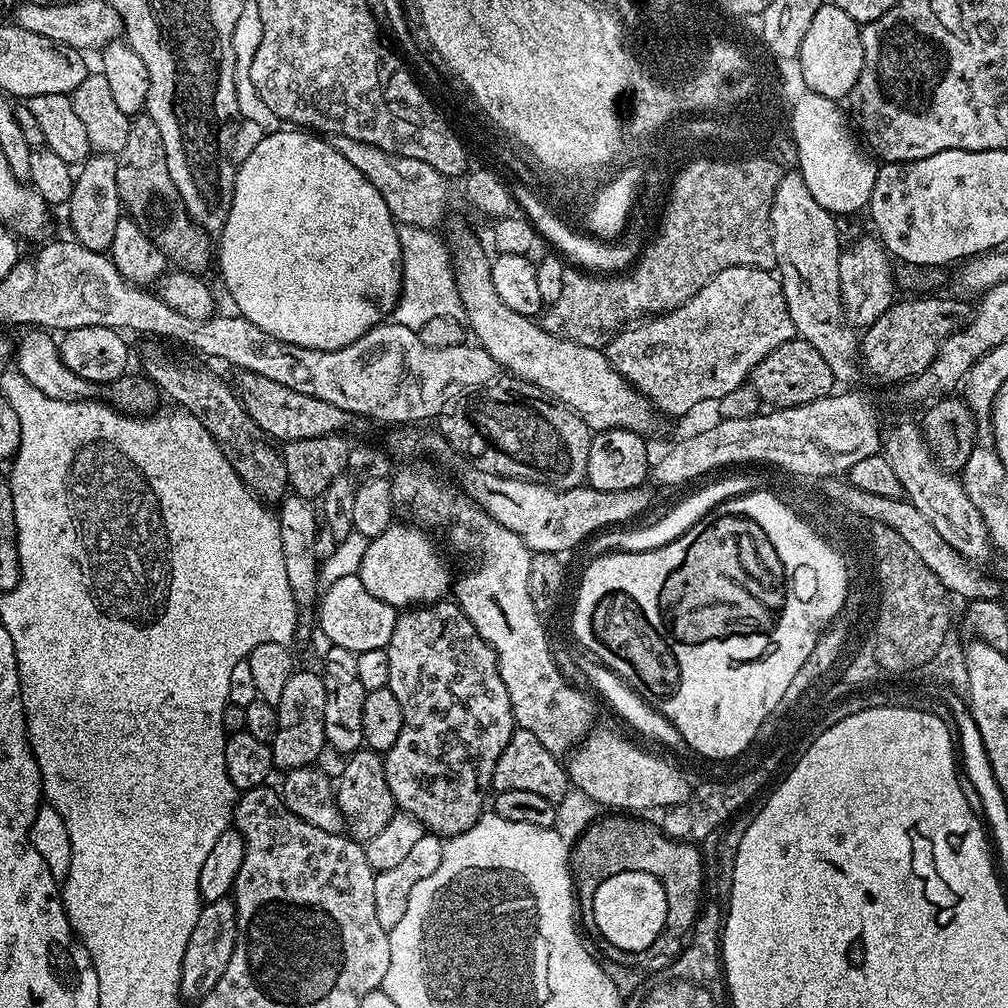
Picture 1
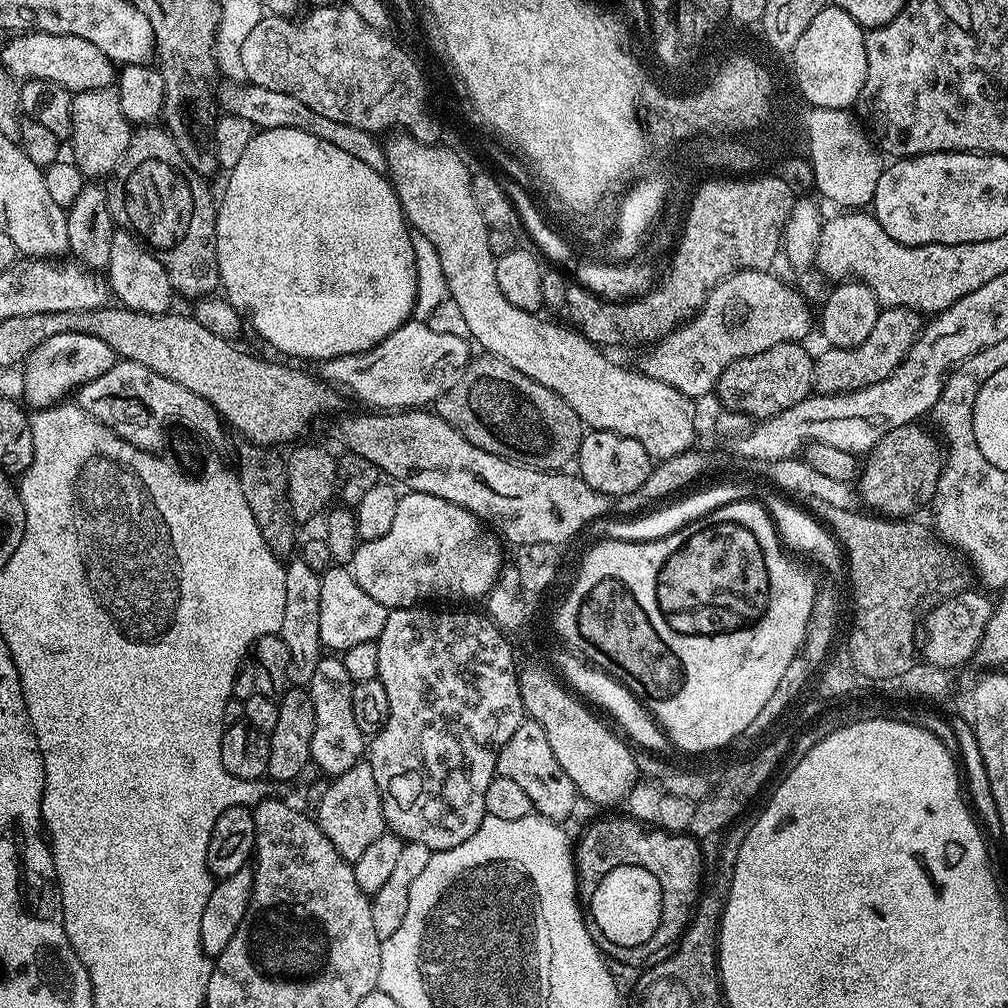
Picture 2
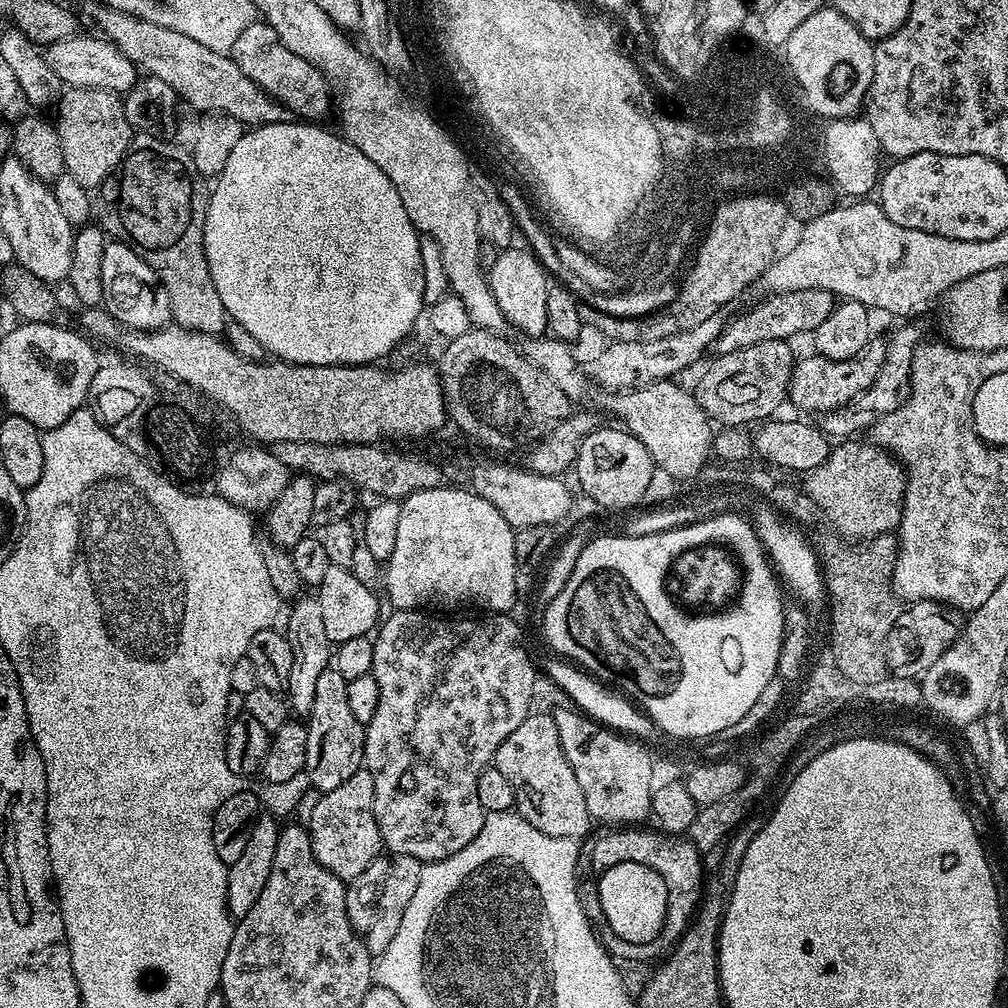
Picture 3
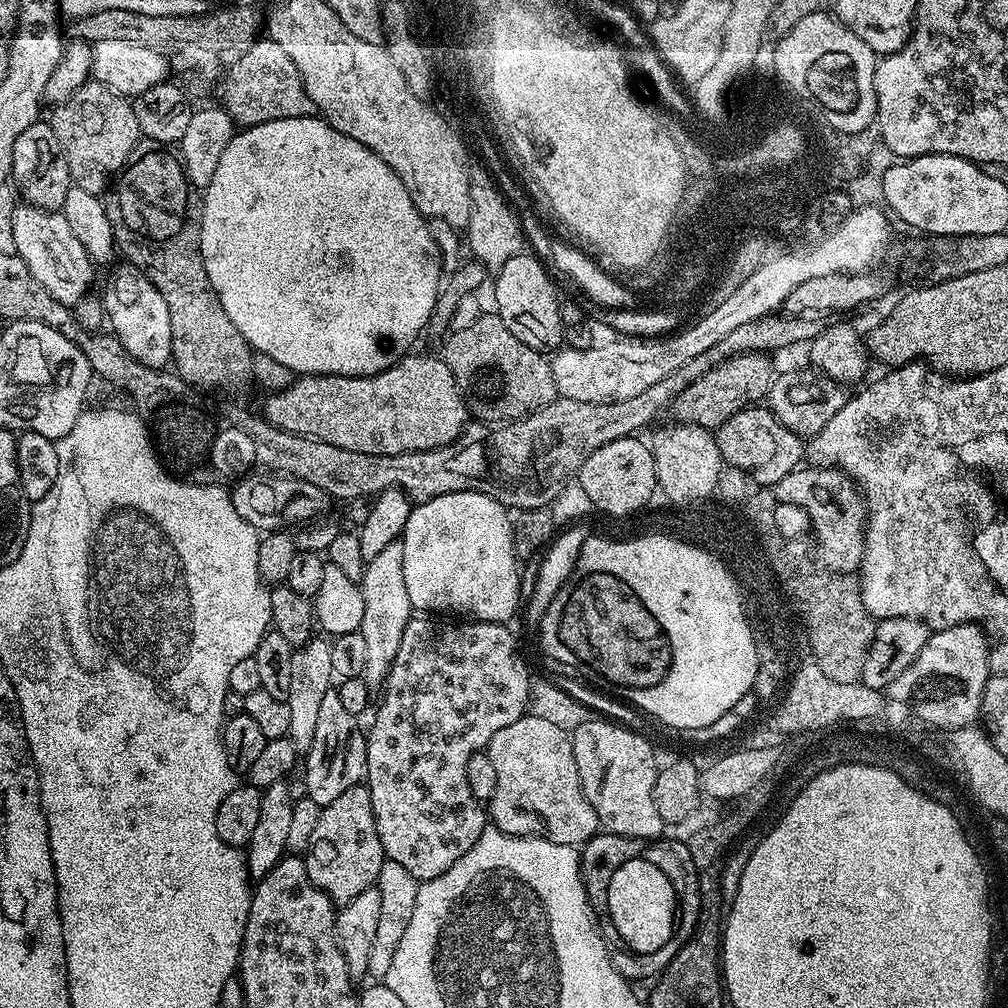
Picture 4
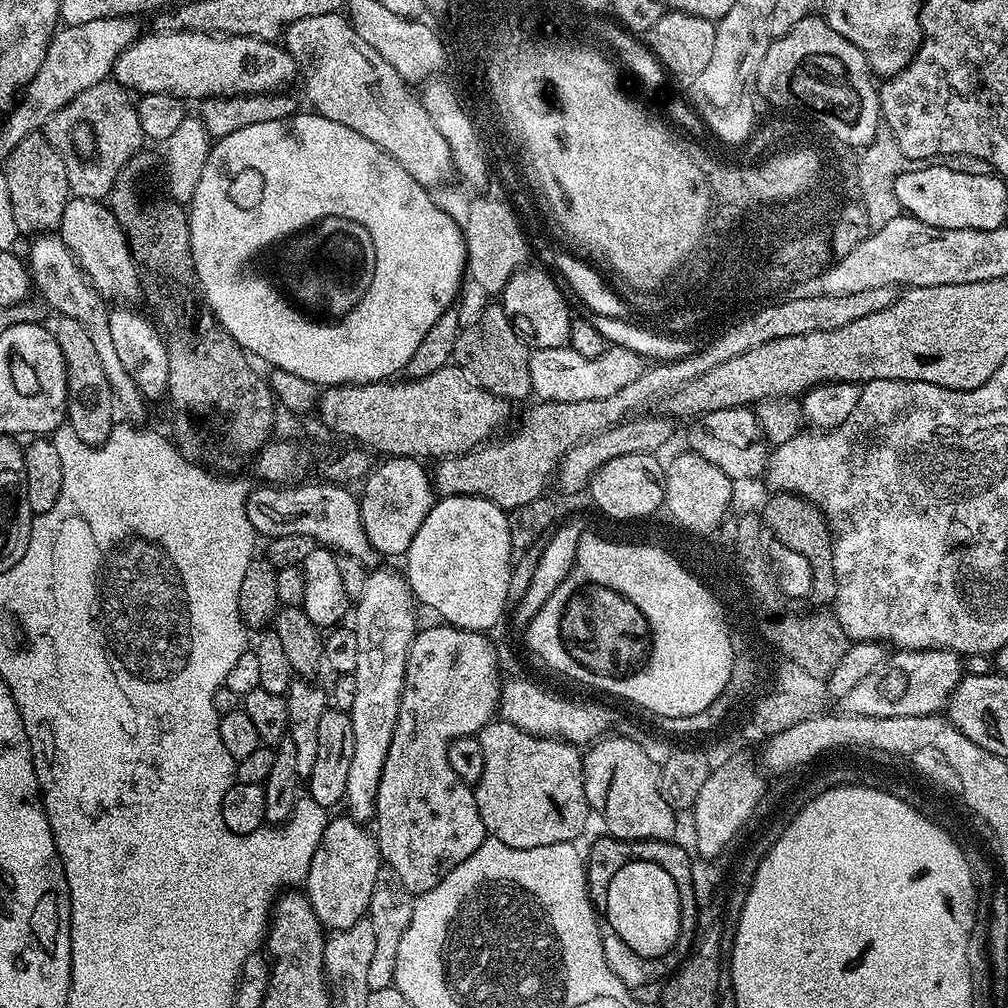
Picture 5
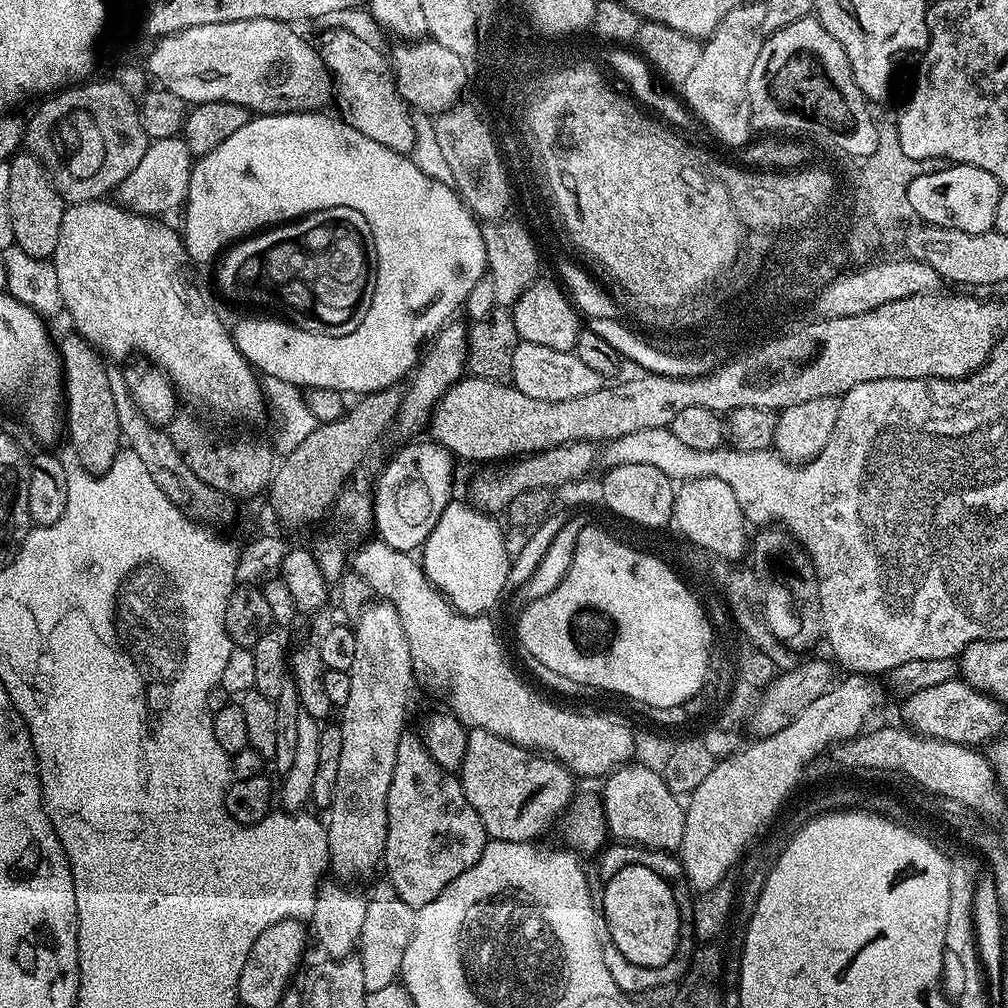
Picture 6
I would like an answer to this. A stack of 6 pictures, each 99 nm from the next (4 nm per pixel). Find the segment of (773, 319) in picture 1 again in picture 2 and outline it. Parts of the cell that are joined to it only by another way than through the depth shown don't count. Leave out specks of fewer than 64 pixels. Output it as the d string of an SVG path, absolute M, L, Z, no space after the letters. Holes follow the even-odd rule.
M746 268L743 272L733 272L725 280L719 280L699 312L688 323L681 324L669 336L655 341L645 351L649 352L645 354L642 365L644 375L674 386L674 390L686 397L699 398L715 389L722 374L734 362L747 356L762 354L762 350L770 350L770 346L803 341L803 336L812 328L812 312L799 291L791 292L772 274L768 270Z

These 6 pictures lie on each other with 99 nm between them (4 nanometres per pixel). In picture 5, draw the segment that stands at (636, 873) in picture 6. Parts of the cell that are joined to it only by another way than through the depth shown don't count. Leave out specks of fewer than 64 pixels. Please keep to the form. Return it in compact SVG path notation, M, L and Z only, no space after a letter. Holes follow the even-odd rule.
M635 860L622 866L622 870L610 878L610 886L606 890L606 906L602 912L608 915L611 935L622 939L626 946L630 946L642 958L665 956L678 938L678 886L674 886L674 878L670 878L670 874L666 874L666 870L654 862Z

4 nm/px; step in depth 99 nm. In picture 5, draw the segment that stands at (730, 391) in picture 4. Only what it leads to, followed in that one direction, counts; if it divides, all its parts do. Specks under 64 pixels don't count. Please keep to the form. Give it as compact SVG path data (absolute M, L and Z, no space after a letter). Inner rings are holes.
M636 414L621 424L616 424L610 430L602 430L598 434L579 440L572 449L560 459L558 480L560 476L560 488L564 492L581 492L587 489L592 481L592 475L606 462L613 458L622 458L622 454L646 454L647 452L659 453L659 448L672 436L671 419L660 416L644 416L648 414Z

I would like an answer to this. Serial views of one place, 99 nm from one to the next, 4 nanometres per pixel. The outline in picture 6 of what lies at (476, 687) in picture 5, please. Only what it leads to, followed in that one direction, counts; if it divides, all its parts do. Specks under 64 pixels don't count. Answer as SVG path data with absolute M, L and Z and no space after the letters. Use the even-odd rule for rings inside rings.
M412 730L404 731L398 742L398 758L394 758L394 774L390 778L390 794L386 798L386 818L388 829L382 868L388 871L385 872L386 878L394 890L398 890L398 898L414 909L434 902L434 898L438 898L438 894L442 894L442 890L458 878L458 874L470 870L490 839L488 831L482 826L482 818L478 818L474 806L466 802L459 779L434 762L424 741Z

